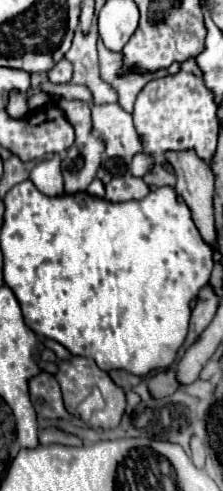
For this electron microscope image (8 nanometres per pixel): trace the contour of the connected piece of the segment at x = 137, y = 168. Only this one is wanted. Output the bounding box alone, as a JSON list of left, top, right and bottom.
[131,153,153,177]

